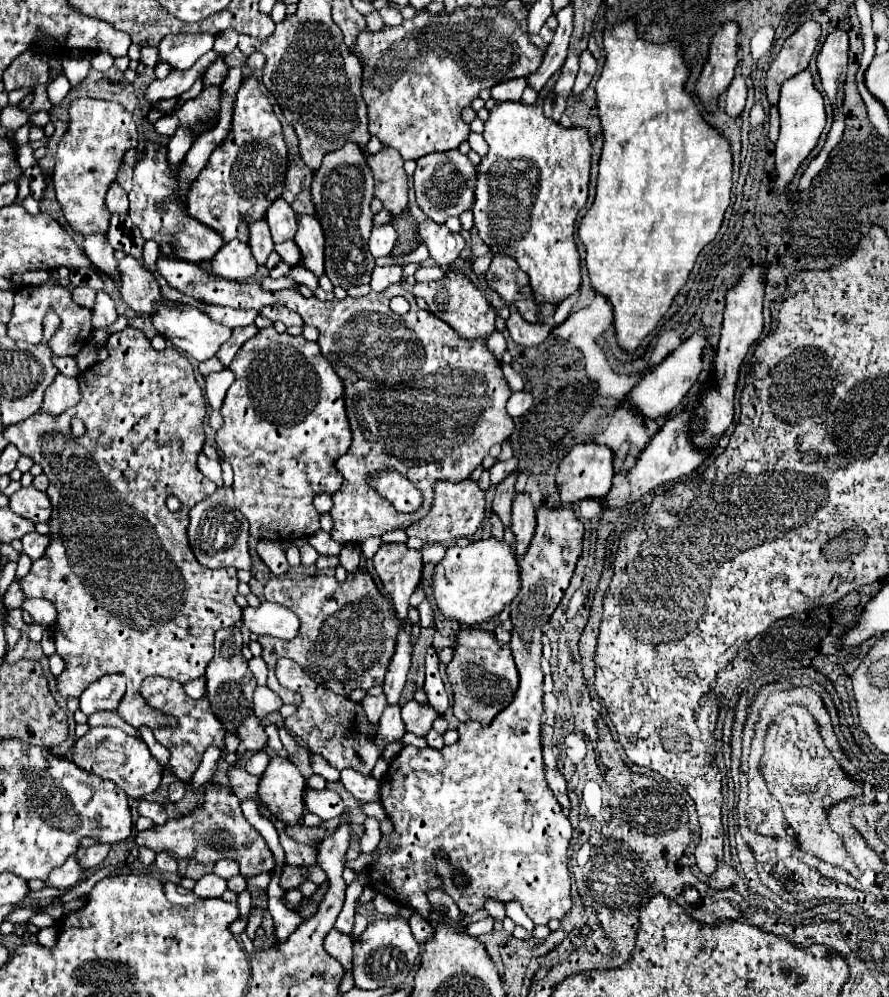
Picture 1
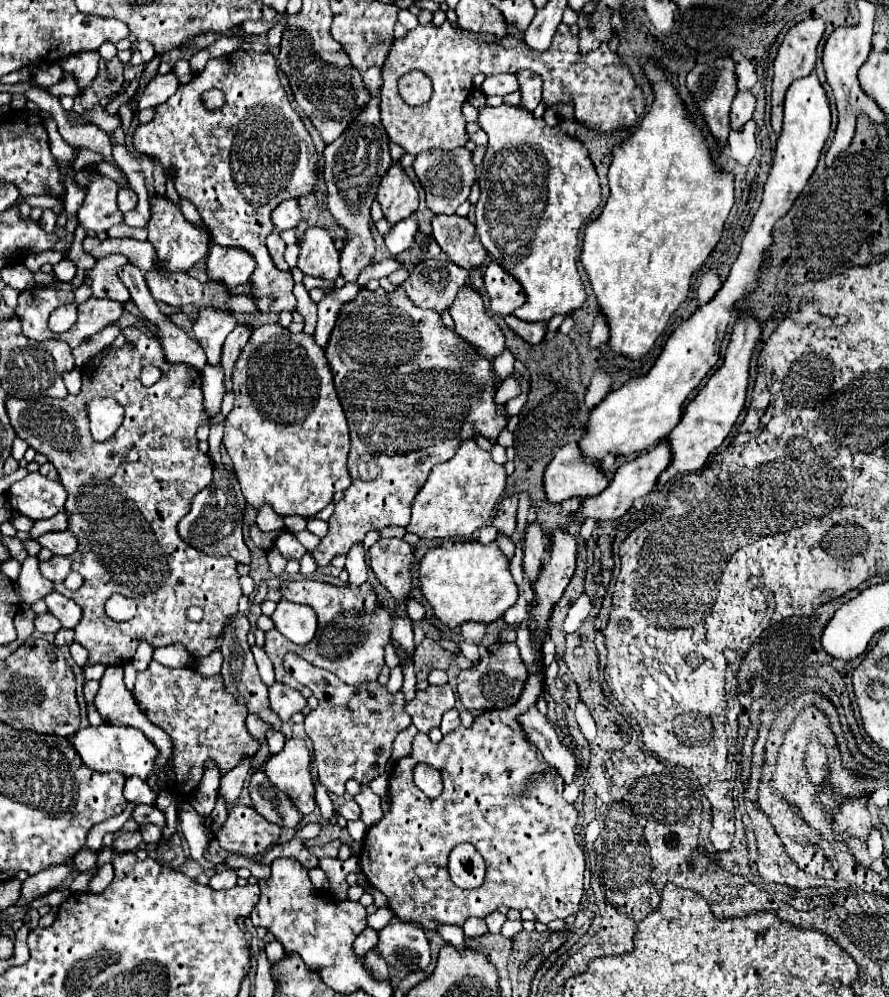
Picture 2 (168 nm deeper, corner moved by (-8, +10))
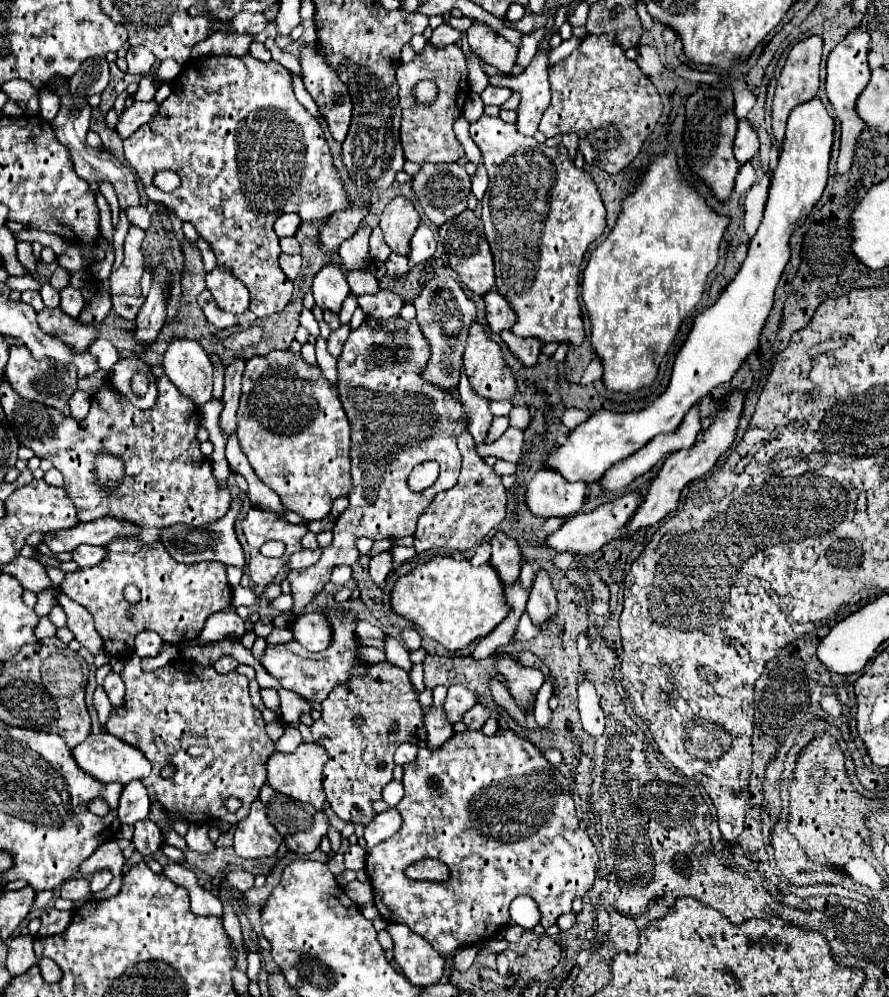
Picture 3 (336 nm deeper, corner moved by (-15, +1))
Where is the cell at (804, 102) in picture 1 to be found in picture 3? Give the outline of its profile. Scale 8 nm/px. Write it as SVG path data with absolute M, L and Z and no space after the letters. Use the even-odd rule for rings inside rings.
M818 97L798 105L790 113L778 165L772 169L770 177L764 219L756 235L750 239L748 257L736 277L724 287L718 301L694 319L694 327L676 355L668 389L652 405L638 413L592 413L584 423L568 433L568 441L564 445L556 445L548 451L544 467L560 473L566 481L594 483L608 471L608 467L630 457L656 435L676 431L694 403L706 397L714 387L734 377L748 355L758 349L764 321L772 311L776 285L786 263L790 261L790 235L808 219L810 211L822 197L828 179L832 141L834 119L828 115Z

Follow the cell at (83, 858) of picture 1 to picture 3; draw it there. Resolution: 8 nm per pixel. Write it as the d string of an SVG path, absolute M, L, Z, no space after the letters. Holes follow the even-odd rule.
M80 877L80 879L66 881L66 883L62 885L60 897L62 897L62 899L70 899L70 901L78 901L78 899L84 899L88 893L90 893L90 883Z

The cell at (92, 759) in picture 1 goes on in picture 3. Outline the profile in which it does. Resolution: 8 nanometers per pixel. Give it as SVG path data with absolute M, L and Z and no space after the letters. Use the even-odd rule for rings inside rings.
M100 733L100 735L86 737L80 745L76 745L72 749L72 757L82 771L86 771L88 775L92 775L94 779L98 779L102 783L114 783L116 781L116 783L126 785L128 781L144 779L150 773L148 759L138 749L132 749L130 745L124 745L124 741L120 741L118 737L112 737L110 733Z

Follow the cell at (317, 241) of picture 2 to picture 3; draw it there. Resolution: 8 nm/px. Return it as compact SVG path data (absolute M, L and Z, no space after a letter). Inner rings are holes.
M328 263L328 265L316 275L314 285L312 285L312 293L314 293L316 305L318 305L320 309L326 309L326 311L338 315L344 299L346 299L348 293L350 293L350 287L348 287L346 277L344 277L344 273L340 271L340 267Z

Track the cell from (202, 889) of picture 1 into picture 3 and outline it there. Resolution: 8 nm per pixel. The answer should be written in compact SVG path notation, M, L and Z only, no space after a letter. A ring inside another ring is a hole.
M250 952L247 956L247 977L249 981L252 981L254 979L257 979L258 974L261 970L261 959L260 959L260 953L258 952Z

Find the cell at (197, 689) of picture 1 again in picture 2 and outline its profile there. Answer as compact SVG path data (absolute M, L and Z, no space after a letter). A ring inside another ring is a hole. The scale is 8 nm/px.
M213 652L213 656L207 656L205 660L199 660L195 670L201 674L201 676L217 676L219 670L221 670L221 662L223 662L223 656L221 652Z

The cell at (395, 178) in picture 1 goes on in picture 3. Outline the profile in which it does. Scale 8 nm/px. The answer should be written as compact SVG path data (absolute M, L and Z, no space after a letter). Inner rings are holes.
M396 197L390 205L386 205L380 217L380 229L384 233L384 241L394 253L404 257L408 257L410 239L418 223L420 223L418 211L404 197Z

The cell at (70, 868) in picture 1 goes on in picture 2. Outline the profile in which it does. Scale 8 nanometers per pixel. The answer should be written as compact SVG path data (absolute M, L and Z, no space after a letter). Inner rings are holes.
M63 862L63 864L49 866L47 870L35 874L35 876L29 876L29 878L23 882L21 898L33 900L33 898L39 898L39 896L55 890L57 886L61 886L61 882L65 882L65 880L71 876L71 872L73 872L71 864Z

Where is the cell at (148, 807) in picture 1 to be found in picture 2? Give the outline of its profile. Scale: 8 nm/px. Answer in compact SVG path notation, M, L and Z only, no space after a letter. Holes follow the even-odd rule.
M137 776L127 778L125 798L129 802L135 802L135 804L151 804L153 806L157 802L157 794L147 786L147 782L137 780Z

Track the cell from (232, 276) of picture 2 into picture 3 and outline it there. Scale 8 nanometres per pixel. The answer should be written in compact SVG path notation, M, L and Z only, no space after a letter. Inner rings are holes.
M216 267L212 273L206 275L206 287L212 291L218 307L222 311L240 315L248 309L248 289L236 281L236 277L228 277L224 269Z

